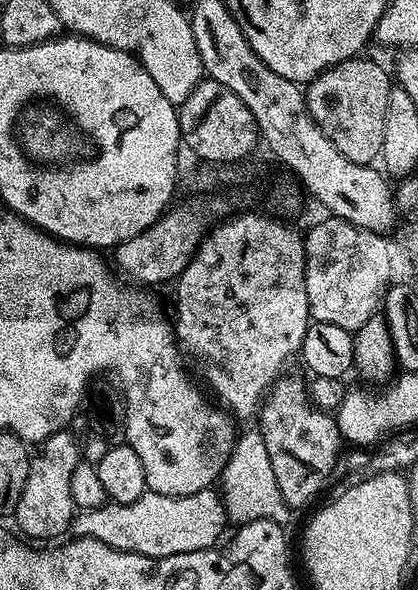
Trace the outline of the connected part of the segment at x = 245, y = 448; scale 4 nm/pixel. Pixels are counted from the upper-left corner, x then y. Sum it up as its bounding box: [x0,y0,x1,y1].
[219,434,287,525]

